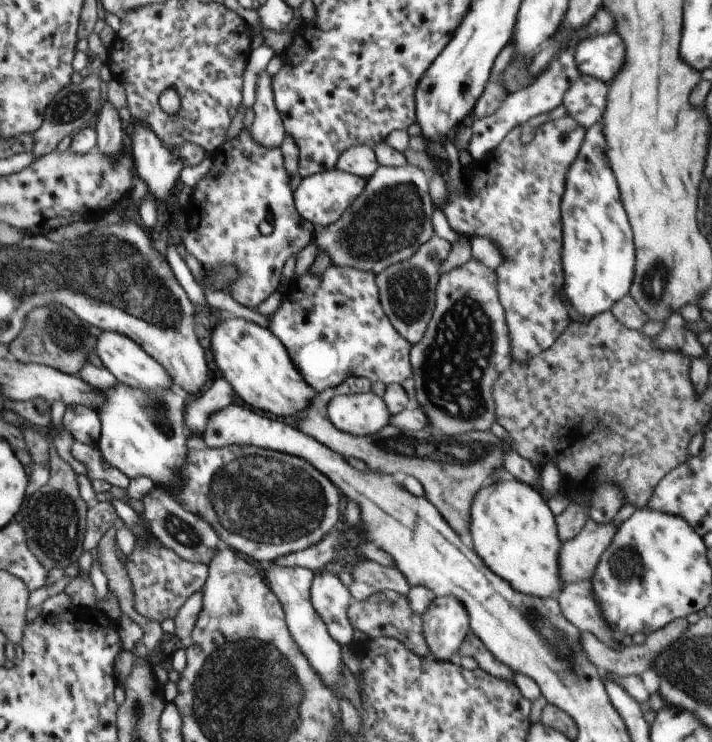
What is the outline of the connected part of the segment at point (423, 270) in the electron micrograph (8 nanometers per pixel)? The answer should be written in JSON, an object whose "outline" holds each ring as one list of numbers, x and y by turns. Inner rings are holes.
{"outline":[[431,238,425,242,410,258,390,265,375,276,379,288,379,299,392,326,411,345,420,342,425,335,432,318,436,296,436,287,441,274,441,264,450,254,451,245,443,238]]}

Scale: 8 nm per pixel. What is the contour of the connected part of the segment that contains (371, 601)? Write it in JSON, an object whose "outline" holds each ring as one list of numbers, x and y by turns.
{"outline":[[392,591,374,593,368,595,365,601,353,599,348,610,349,623,368,638,394,637,419,657,434,658,423,633,423,616,410,608,407,595]]}

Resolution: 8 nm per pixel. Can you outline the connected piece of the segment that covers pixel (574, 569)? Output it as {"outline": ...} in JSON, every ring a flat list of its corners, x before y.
{"outline":[[590,515,582,530,569,541,566,541,559,552,559,575,563,588,567,584,591,580,602,553,610,546,619,528,612,522,598,523]]}

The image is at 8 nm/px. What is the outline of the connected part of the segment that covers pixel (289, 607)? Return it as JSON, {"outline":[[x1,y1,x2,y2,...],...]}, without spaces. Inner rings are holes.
{"outline":[[272,562,266,570,265,579,268,580,268,586,278,597,284,609,290,634,294,637,298,648,304,653,311,667,323,678,327,687,334,691,333,685,342,674,343,647,340,647,337,640,333,639,321,616,312,608,310,587,314,575,313,571,304,567,279,567]]}

